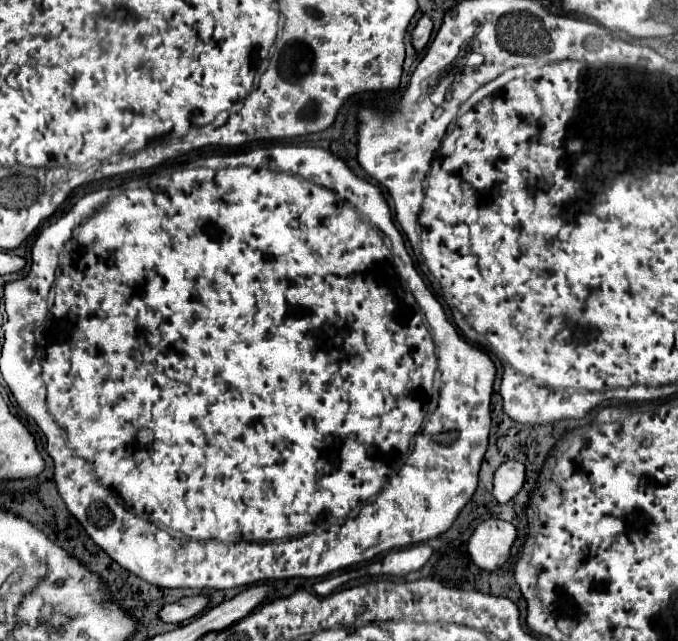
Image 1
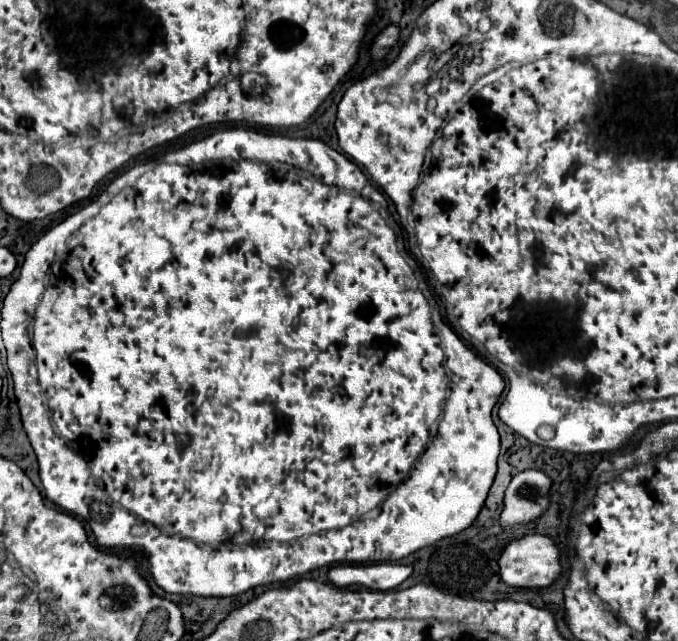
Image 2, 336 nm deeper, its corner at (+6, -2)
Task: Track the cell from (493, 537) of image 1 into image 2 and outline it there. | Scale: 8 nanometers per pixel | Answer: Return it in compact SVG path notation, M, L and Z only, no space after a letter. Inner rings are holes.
M527 534L523 538L511 540L499 556L499 576L509 586L521 586L521 588L549 586L559 576L559 572L561 572L559 550L547 536L541 534Z

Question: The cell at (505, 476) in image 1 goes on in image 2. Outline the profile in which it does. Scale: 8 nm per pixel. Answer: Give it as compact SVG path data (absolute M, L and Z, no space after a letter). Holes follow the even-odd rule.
M525 470L513 476L511 484L505 490L505 506L501 512L501 524L509 528L513 524L525 524L529 520L535 520L549 504L549 498L547 498L549 486L551 486L551 480L541 470Z

